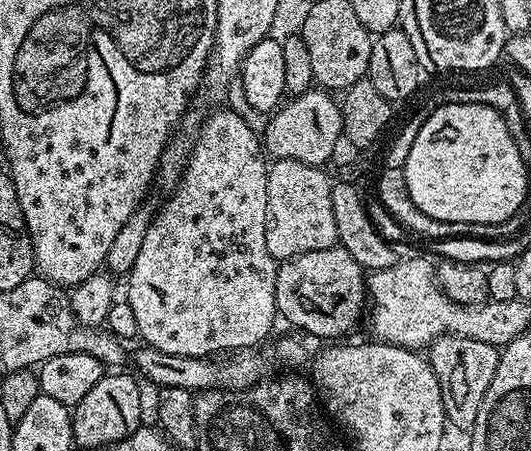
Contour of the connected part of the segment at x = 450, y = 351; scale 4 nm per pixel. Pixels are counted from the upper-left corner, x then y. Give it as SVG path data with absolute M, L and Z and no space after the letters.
M442 335L426 348L425 356L431 363L440 386L446 422L452 428L455 426L463 433L469 433L473 429L477 421L477 409L481 409L481 401L485 397L485 389L489 389L489 381L493 381L493 373L497 373L499 353L498 347L460 335Z

